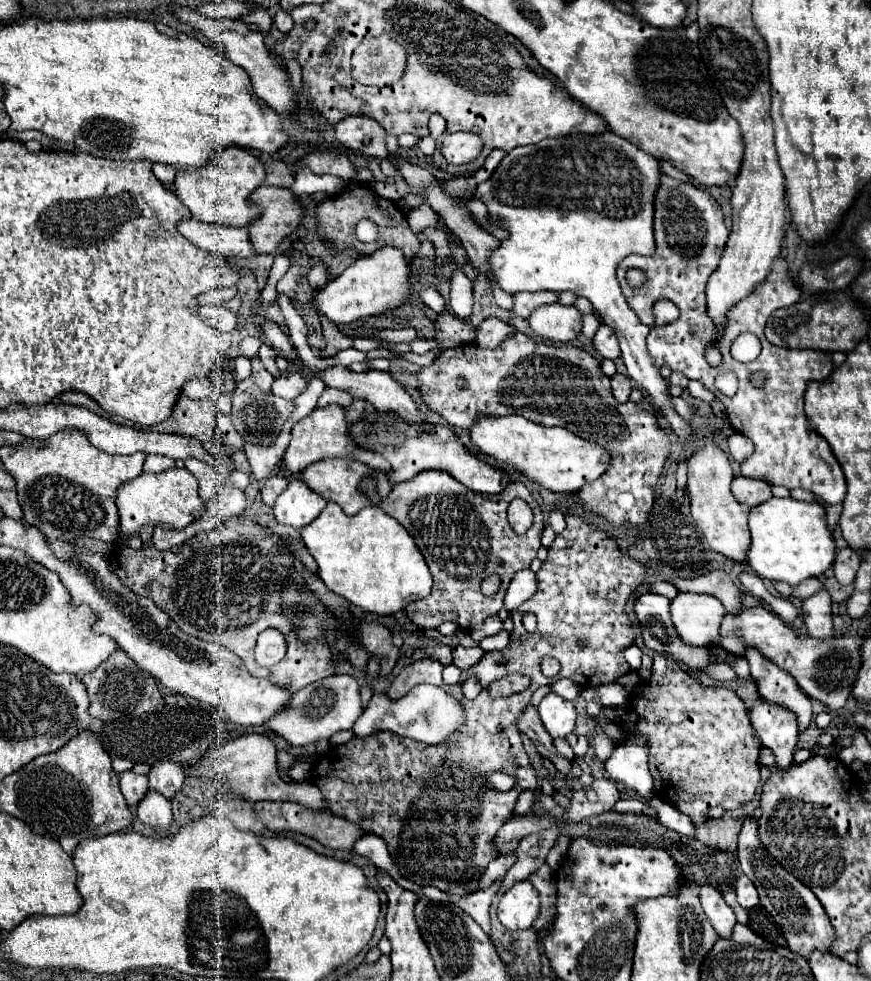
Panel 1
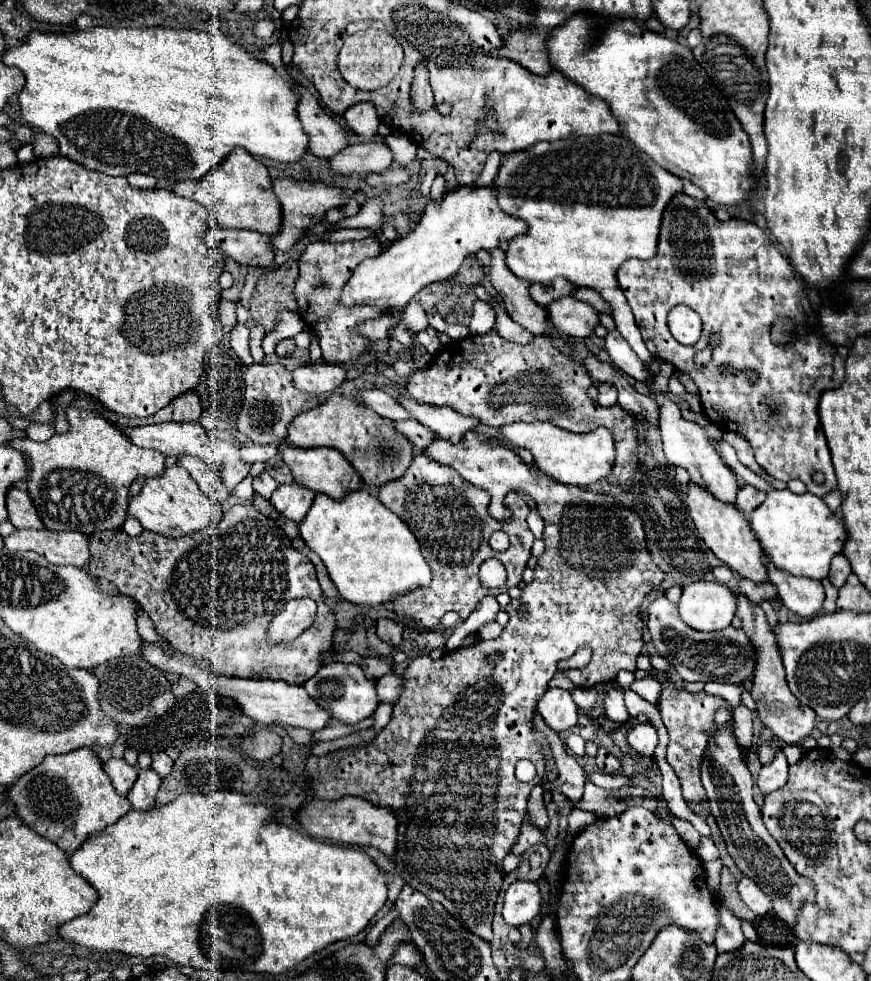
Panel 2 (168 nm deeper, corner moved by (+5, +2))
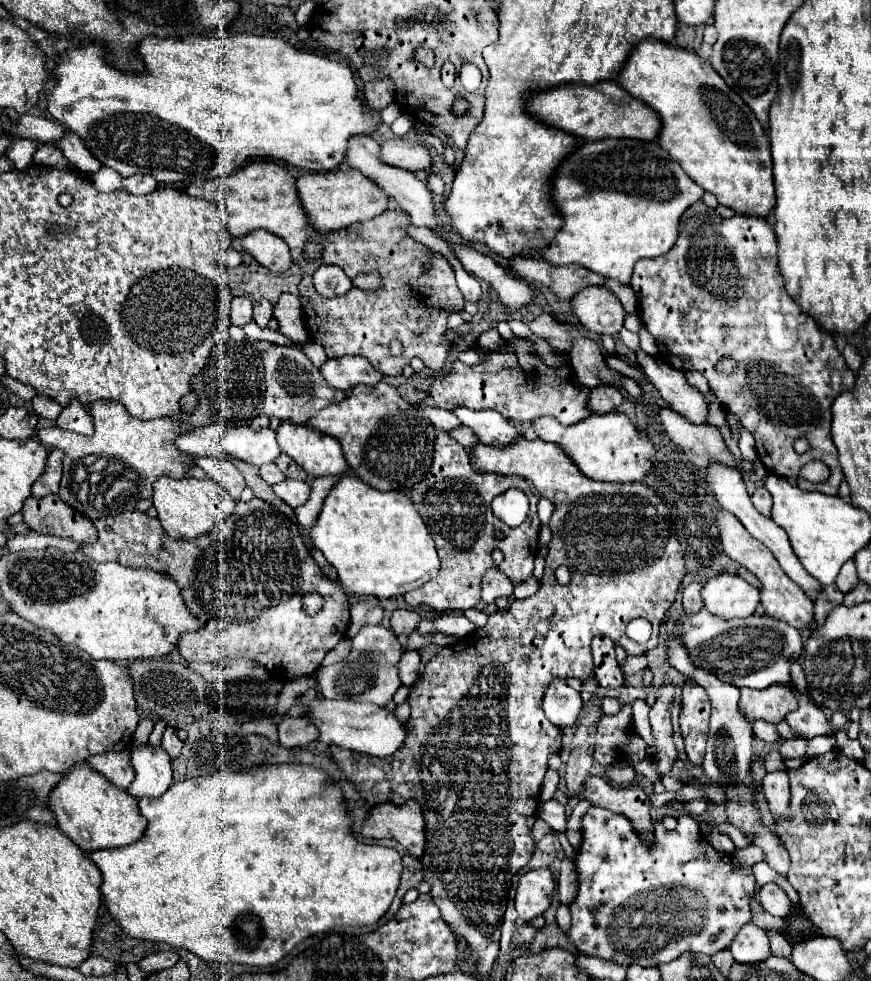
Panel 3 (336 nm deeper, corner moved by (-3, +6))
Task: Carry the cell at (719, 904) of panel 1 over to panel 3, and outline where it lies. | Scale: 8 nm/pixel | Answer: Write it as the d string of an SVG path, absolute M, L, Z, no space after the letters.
M747 923L737 937L733 939L729 951L733 953L737 963L759 963L771 955L769 937L763 929L753 923Z

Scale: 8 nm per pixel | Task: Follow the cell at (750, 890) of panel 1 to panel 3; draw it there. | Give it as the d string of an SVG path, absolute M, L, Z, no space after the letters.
M769 883L769 885L761 887L757 891L757 901L763 905L765 911L769 911L775 917L787 917L793 909L793 903L787 897L787 893L775 883Z

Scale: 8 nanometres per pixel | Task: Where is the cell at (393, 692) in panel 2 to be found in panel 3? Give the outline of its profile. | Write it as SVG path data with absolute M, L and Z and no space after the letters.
M409 649L403 653L401 663L399 663L399 675L401 675L401 683L403 685L413 685L419 677L419 661L421 661L421 653L419 649Z

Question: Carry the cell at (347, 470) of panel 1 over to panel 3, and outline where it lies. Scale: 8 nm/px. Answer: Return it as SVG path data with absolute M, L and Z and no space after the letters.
M281 421L277 429L277 443L283 453L293 457L309 477L343 475L349 467L337 439L309 427Z

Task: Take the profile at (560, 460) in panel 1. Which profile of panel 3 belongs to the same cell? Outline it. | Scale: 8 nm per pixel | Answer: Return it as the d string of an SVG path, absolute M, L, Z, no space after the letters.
M619 411L605 415L589 415L587 419L569 427L563 427L553 417L541 417L533 421L533 427L541 441L563 447L571 455L575 465L595 481L643 481L651 473L655 463L657 449L647 437L647 433L635 429L629 417Z

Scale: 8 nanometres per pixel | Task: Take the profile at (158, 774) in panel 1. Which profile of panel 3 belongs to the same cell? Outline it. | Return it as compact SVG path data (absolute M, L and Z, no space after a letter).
M167 727L165 729L165 735L163 735L163 741L161 741L161 747L171 755L171 759L175 759L179 753L181 753L181 739L177 737L177 731L173 727Z

